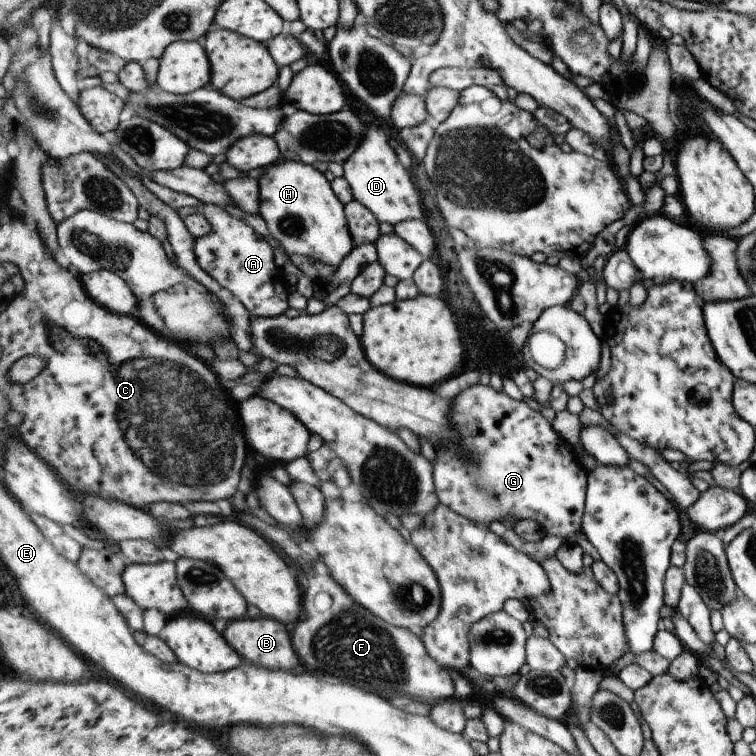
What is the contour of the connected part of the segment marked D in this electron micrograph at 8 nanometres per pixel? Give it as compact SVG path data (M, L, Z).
M365 124L365 138L345 162L343 170L343 176L351 184L355 199L369 208L380 222L387 222L394 227L405 220L421 220L425 216L417 188L409 178L409 170L397 156L387 134L380 128Z

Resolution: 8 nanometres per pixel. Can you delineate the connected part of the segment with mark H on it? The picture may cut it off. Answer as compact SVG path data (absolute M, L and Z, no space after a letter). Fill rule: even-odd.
M281 159L259 172L257 179L261 186L258 214L268 224L271 238L278 240L289 255L327 262L338 269L356 246L345 205L325 174L305 162Z

